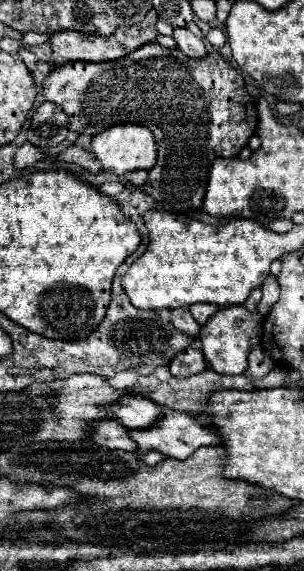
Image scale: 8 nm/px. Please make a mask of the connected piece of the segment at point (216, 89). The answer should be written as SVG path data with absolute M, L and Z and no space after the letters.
M144 44L136 52L112 60L112 62L68 62L68 66L54 68L42 82L42 94L48 102L58 104L68 116L68 130L76 134L96 136L114 124L142 124L152 130L158 144L158 160L148 172L148 182L142 190L152 196L164 210L186 212L202 208L202 198L206 192L206 180L210 166L216 158L234 158L248 138L258 128L256 100L246 92L244 108L244 78L230 66L230 62L220 52L208 52L204 60L194 60L180 50L168 50L160 44Z

